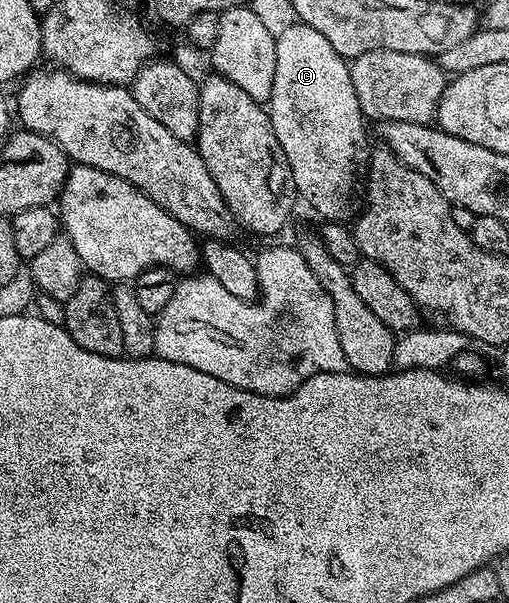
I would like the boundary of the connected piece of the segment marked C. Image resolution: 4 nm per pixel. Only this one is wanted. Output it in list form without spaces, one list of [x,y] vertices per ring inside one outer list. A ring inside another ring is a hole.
[[[301,21],[287,24],[277,32],[276,39],[276,78],[272,80],[272,97],[268,104],[270,112],[270,120],[272,121],[272,129],[276,133],[276,141],[280,141],[280,149],[284,149],[284,157],[288,157],[288,165],[292,169],[292,177],[294,178],[294,190],[299,196],[306,198],[306,203],[321,218],[326,221],[342,221],[347,217],[350,206],[354,203],[354,190],[360,187],[360,172],[363,170],[364,164],[368,159],[368,146],[366,147],[366,126],[368,120],[362,114],[360,109],[360,101],[356,101],[356,89],[352,89],[352,77],[350,76],[350,63],[340,53],[336,53],[336,49],[332,49],[332,44],[324,37],[322,33],[312,29],[306,23]]]

